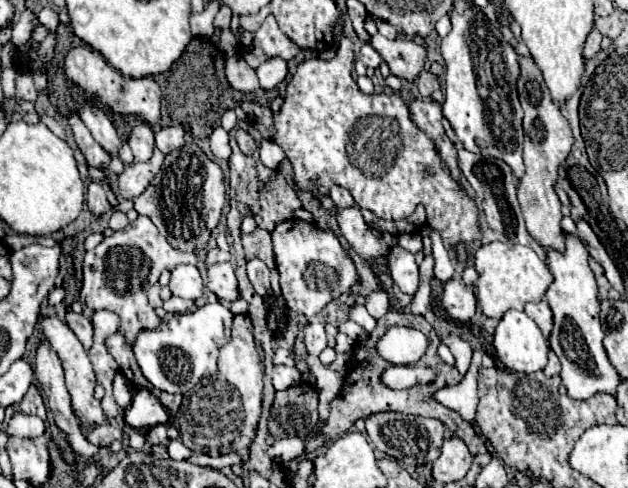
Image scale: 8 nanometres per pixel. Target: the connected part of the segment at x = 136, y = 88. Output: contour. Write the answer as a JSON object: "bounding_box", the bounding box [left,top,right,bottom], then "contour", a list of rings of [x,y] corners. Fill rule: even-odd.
{"bounding_box":[64,47,162,125],"contour":[[[76,47],[68,51],[66,61],[64,61],[64,71],[66,75],[78,83],[88,95],[98,97],[102,103],[110,105],[112,111],[122,113],[122,115],[142,115],[142,119],[148,125],[154,125],[160,119],[160,101],[162,101],[162,91],[158,83],[152,77],[142,77],[142,79],[132,79],[122,75],[116,67],[112,67],[104,55],[92,47]]]}

